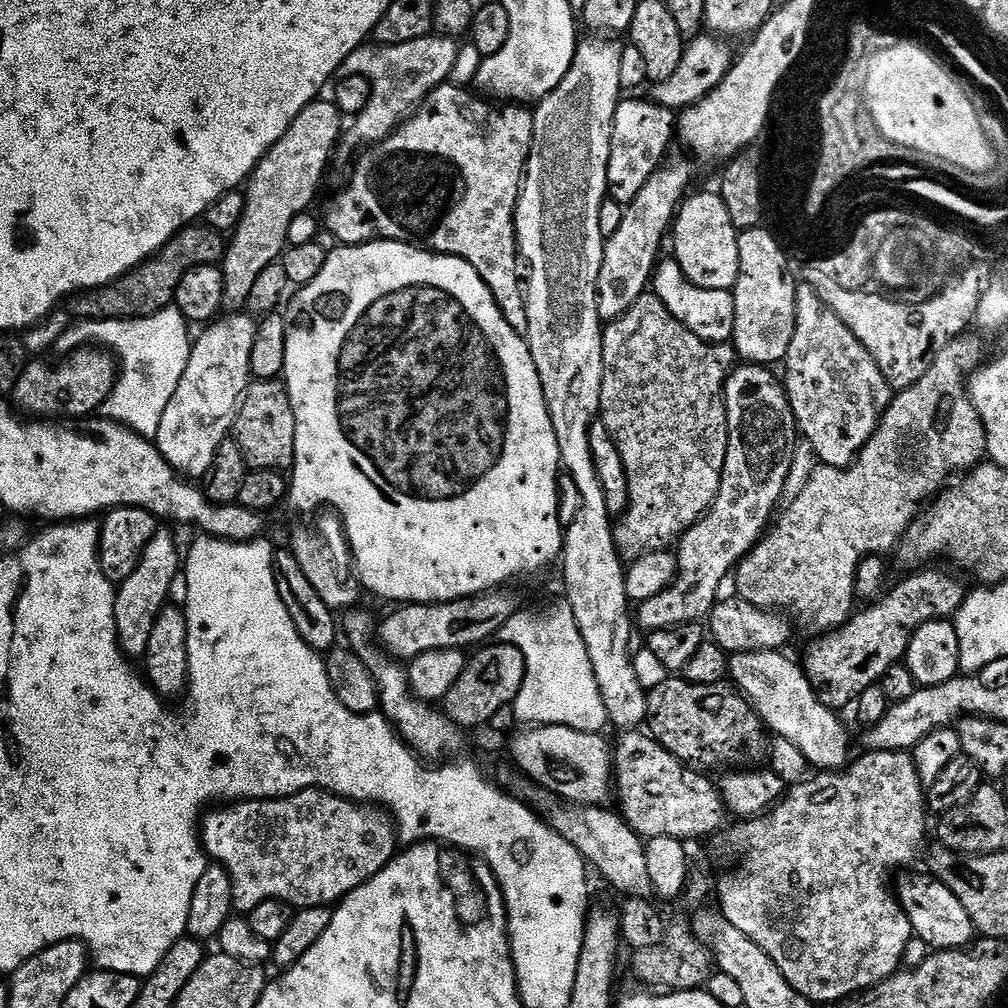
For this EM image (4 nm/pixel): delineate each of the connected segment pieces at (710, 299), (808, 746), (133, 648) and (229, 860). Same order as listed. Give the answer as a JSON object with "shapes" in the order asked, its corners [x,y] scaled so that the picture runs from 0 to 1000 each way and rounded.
{"shapes":[[[[656,257],[652,261],[651,269],[647,271],[645,279],[646,289],[650,290],[651,295],[685,327],[685,331],[692,331],[696,339],[701,341],[720,341],[723,340],[728,331],[728,293],[720,288],[700,288],[696,284],[688,284],[681,272],[677,272],[677,264],[674,257]]],[[[731,646],[723,652],[723,672],[729,682],[746,697],[746,701],[754,709],[759,721],[770,730],[780,732],[787,736],[792,744],[796,745],[798,751],[804,756],[817,754],[829,746],[829,710],[830,707],[812,693],[806,679],[798,668],[797,662],[790,656],[786,657],[778,651],[775,646]]],[[[163,526],[156,527],[155,533],[147,539],[145,546],[133,569],[125,573],[114,584],[113,617],[119,634],[119,642],[124,648],[141,649],[149,641],[149,629],[153,617],[157,617],[157,608],[168,598],[167,590],[175,579],[175,570],[179,567],[179,548],[175,545],[175,536]]],[[[305,782],[291,790],[279,790],[272,794],[243,794],[241,796],[230,796],[225,800],[215,801],[207,805],[201,811],[198,819],[198,835],[202,838],[202,844],[213,856],[219,857],[226,865],[226,874],[230,877],[230,900],[235,906],[245,907],[265,893],[279,893],[289,897],[291,902],[299,901],[320,901],[332,898],[341,890],[348,887],[355,879],[359,879],[371,867],[375,867],[389,854],[389,850],[395,845],[395,830],[393,828],[392,816],[382,803],[370,800],[365,796],[354,796],[333,790],[330,786],[322,786],[320,782]]]]}

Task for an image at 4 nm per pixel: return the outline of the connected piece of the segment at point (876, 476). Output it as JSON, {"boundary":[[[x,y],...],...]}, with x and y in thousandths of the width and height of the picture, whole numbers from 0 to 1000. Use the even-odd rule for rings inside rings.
{"boundary":[[[957,331],[951,333],[946,339],[939,341],[927,355],[923,367],[919,367],[919,371],[915,371],[915,375],[911,375],[911,379],[907,379],[907,383],[892,386],[886,392],[884,399],[881,400],[881,406],[877,409],[877,414],[873,416],[873,422],[867,427],[867,431],[859,438],[859,442],[853,448],[851,455],[843,463],[828,464],[827,462],[819,462],[818,460],[810,462],[810,465],[803,470],[802,477],[795,482],[794,489],[783,498],[782,505],[779,508],[777,505],[769,513],[768,519],[761,525],[757,535],[730,561],[728,564],[728,576],[730,575],[730,587],[734,595],[744,597],[744,601],[748,601],[749,603],[761,603],[763,605],[782,605],[778,603],[786,603],[787,608],[785,607],[785,610],[789,612],[792,619],[792,614],[794,614],[796,622],[810,627],[806,629],[824,627],[825,624],[834,623],[840,617],[847,607],[847,602],[845,603],[845,599],[847,600],[847,596],[849,595],[849,590],[847,589],[847,569],[851,569],[851,562],[853,559],[861,555],[862,552],[881,550],[884,544],[886,547],[892,541],[895,533],[901,529],[902,524],[905,523],[905,519],[914,511],[918,501],[926,494],[932,492],[938,481],[941,479],[940,472],[946,471],[947,468],[952,468],[951,470],[959,469],[977,455],[980,446],[978,427],[974,423],[974,415],[970,411],[970,407],[964,402],[964,396],[960,393],[958,374],[965,367],[971,365],[973,361],[977,360],[978,352],[976,353],[975,339],[970,334],[964,332]]]}

